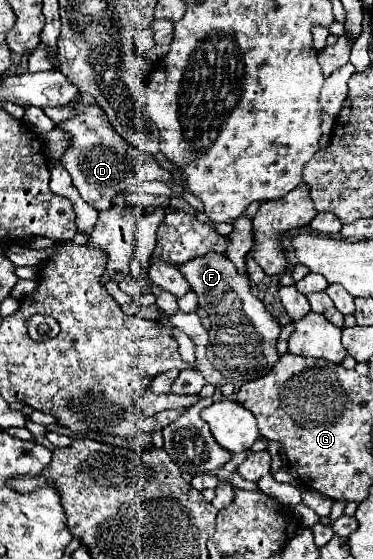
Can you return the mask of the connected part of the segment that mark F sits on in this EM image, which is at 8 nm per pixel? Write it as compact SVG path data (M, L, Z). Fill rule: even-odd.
M206 252L200 258L192 258L178 266L190 284L190 290L198 294L198 306L208 312L212 322L210 342L206 354L216 370L228 382L248 382L260 378L272 370L280 354L276 350L280 336L280 322L274 318L266 306L250 292L250 278L224 256Z

